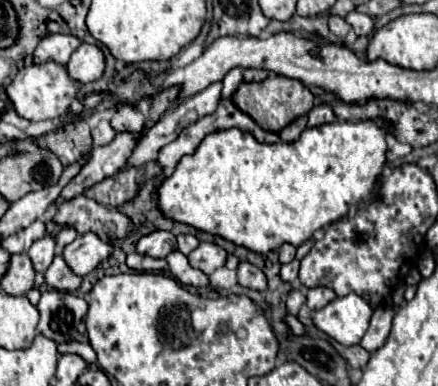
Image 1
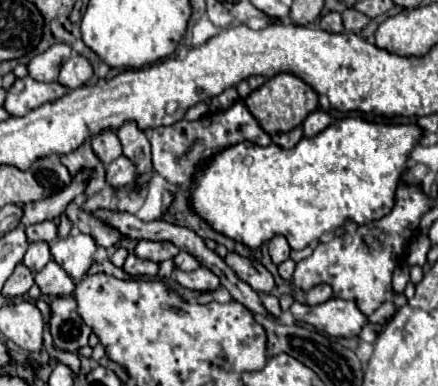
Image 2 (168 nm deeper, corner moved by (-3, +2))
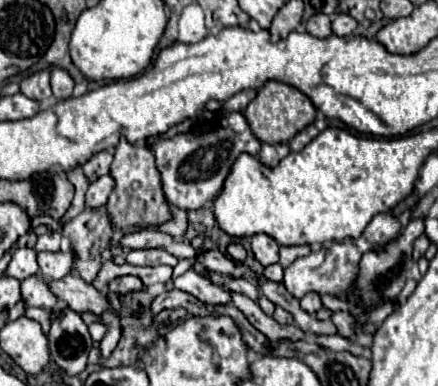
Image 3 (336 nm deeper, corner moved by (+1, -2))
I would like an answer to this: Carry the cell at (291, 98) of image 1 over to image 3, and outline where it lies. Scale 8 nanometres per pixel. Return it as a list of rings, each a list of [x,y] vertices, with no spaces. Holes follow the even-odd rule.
[[[270,80],[258,90],[258,96],[248,104],[248,108],[244,110],[244,116],[260,142],[280,144],[280,142],[292,140],[296,132],[300,132],[302,128],[312,124],[314,116],[316,116],[316,108],[314,108],[312,100],[306,94],[302,94],[298,88],[284,84],[284,82]]]

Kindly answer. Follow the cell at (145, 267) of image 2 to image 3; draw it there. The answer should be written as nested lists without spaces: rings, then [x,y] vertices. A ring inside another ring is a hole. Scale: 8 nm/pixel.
[[[120,276],[120,278],[114,278],[110,284],[108,284],[110,292],[112,294],[126,294],[126,292],[132,292],[132,290],[140,290],[144,288],[142,286],[142,280],[138,276]]]

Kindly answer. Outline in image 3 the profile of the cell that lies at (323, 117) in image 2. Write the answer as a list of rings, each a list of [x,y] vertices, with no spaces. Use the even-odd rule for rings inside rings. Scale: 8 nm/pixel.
[[[310,124],[310,126],[306,126],[304,130],[300,130],[294,138],[292,138],[292,142],[290,142],[290,148],[292,148],[292,152],[300,152],[314,136],[318,134],[318,128],[314,126],[314,124]]]

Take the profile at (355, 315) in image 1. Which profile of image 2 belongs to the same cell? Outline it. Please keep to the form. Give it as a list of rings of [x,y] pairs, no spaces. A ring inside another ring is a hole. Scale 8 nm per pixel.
[[[330,298],[318,306],[294,302],[290,312],[296,322],[308,322],[330,336],[358,336],[366,324],[366,316],[358,310],[358,306],[342,298]]]

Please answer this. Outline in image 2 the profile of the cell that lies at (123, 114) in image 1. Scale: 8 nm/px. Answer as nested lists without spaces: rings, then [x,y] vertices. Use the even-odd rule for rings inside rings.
[[[126,122],[116,136],[122,142],[122,154],[136,166],[136,188],[146,188],[152,180],[152,160],[150,160],[150,142],[146,134],[134,124]]]

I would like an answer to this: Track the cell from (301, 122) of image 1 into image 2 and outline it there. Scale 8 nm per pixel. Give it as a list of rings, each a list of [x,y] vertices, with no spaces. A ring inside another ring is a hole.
[[[298,126],[298,128],[290,130],[290,132],[274,134],[274,136],[272,136],[272,142],[274,142],[276,146],[280,146],[280,148],[288,150],[288,148],[294,148],[294,146],[300,142],[300,138],[302,138],[302,136],[304,136],[304,134],[302,134],[302,128]]]

